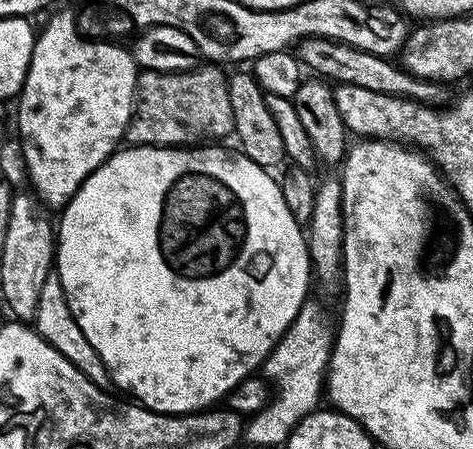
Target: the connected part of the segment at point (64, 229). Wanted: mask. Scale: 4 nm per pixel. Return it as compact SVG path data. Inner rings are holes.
M200 144L198 146L180 146L178 148L173 146L128 145L126 148L120 148L88 176L85 184L81 184L79 191L71 197L70 204L62 207L61 214L63 214L63 219L57 222L54 269L57 271L57 277L61 280L61 288L65 292L65 300L69 304L69 312L73 312L73 320L77 320L77 328L81 328L81 332L85 332L85 340L89 340L89 344L93 344L97 356L101 356L101 360L107 369L108 379L113 383L113 386L115 382L116 388L114 387L114 389L116 391L124 390L124 392L119 392L130 396L138 405L143 406L145 409L152 410L158 414L198 414L201 410L222 403L226 399L228 392L233 388L237 388L237 384L241 384L241 380L252 377L262 367L263 361L269 356L269 352L279 343L281 336L289 328L289 324L293 324L293 320L300 308L303 307L304 302L308 301L309 294L307 294L307 289L313 286L313 267L311 265L311 257L307 251L305 230L301 223L295 219L293 212L289 212L289 207L285 204L285 196L281 196L281 188L278 181L274 177L271 179L267 175L270 173L264 167L253 164L253 160L246 158L238 149L226 150L223 146L226 145Z

